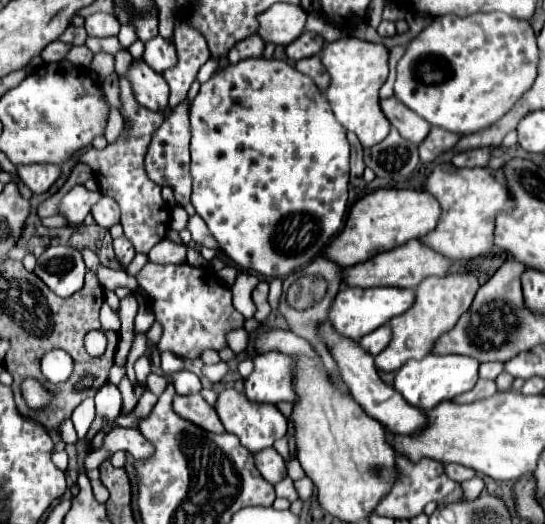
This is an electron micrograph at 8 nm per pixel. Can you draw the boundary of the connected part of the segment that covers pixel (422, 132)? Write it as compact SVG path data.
M395 96L381 100L381 110L387 114L391 126L413 144L421 144L431 130L431 124L425 118L419 118L419 114L407 110L407 106L403 106L403 102L399 102Z

